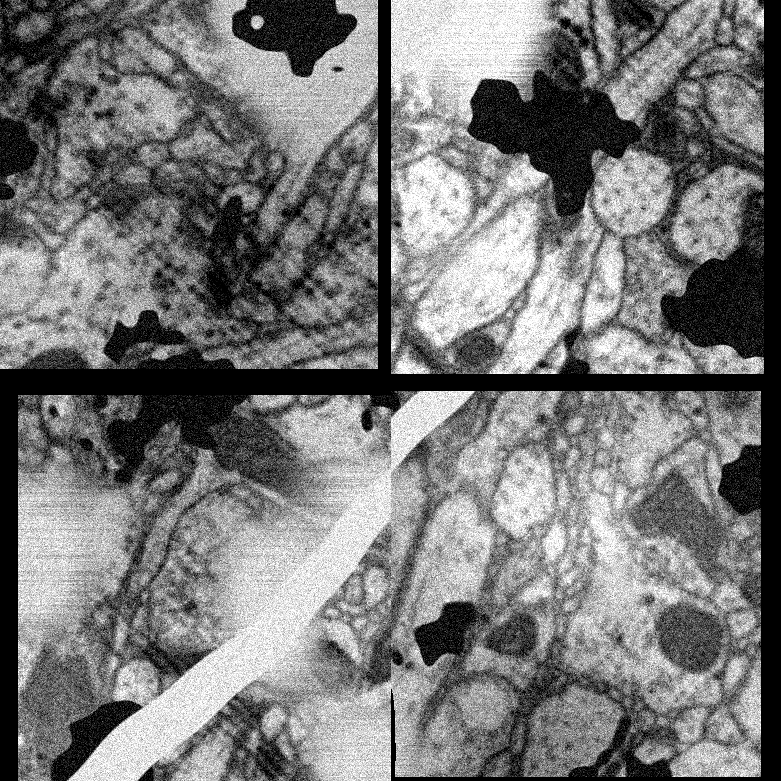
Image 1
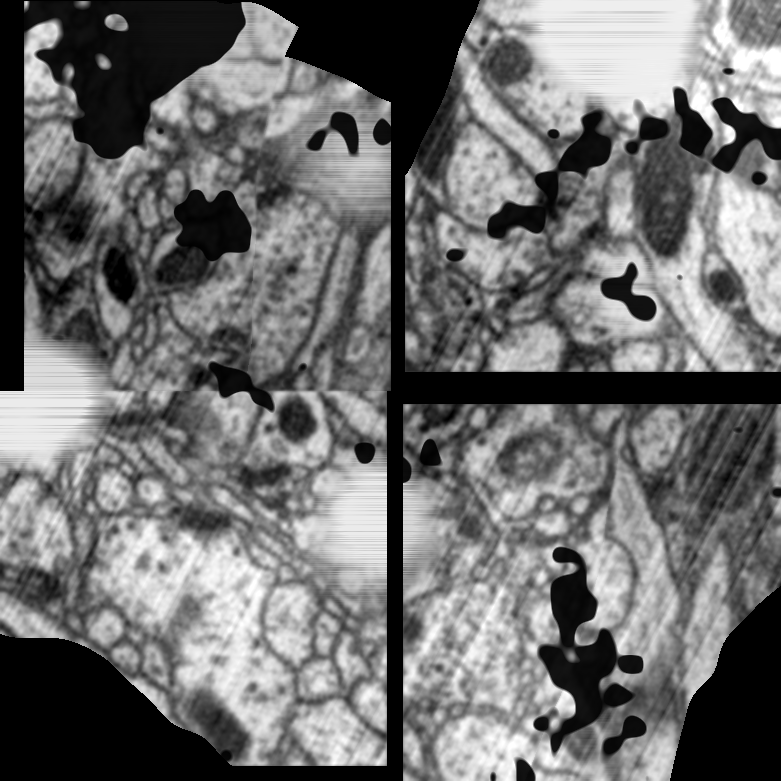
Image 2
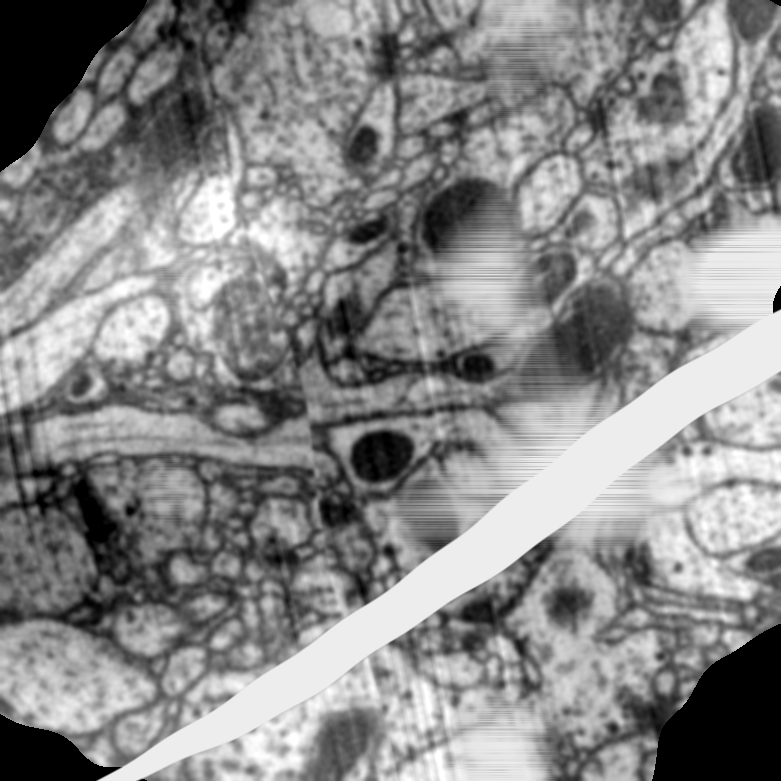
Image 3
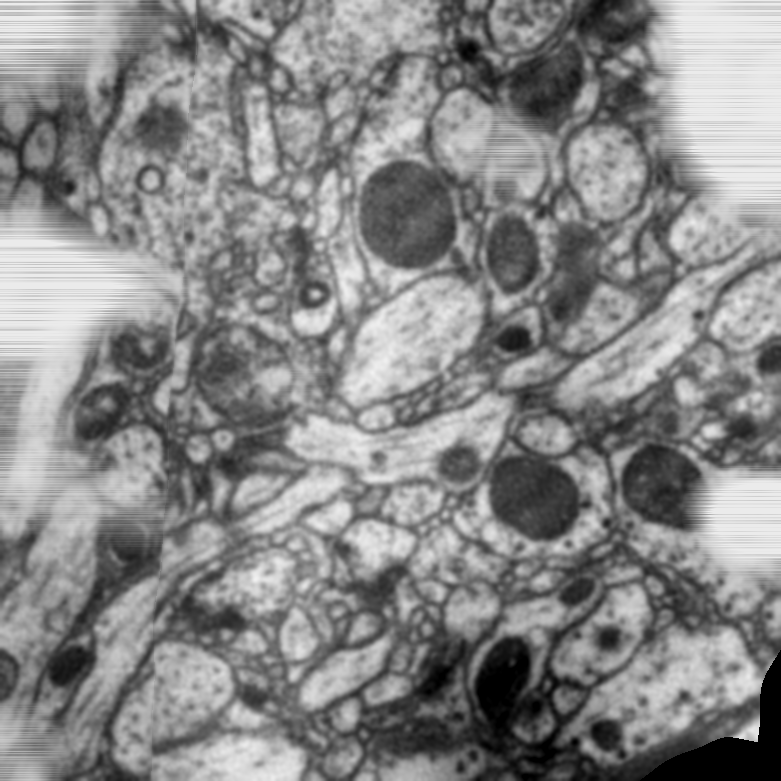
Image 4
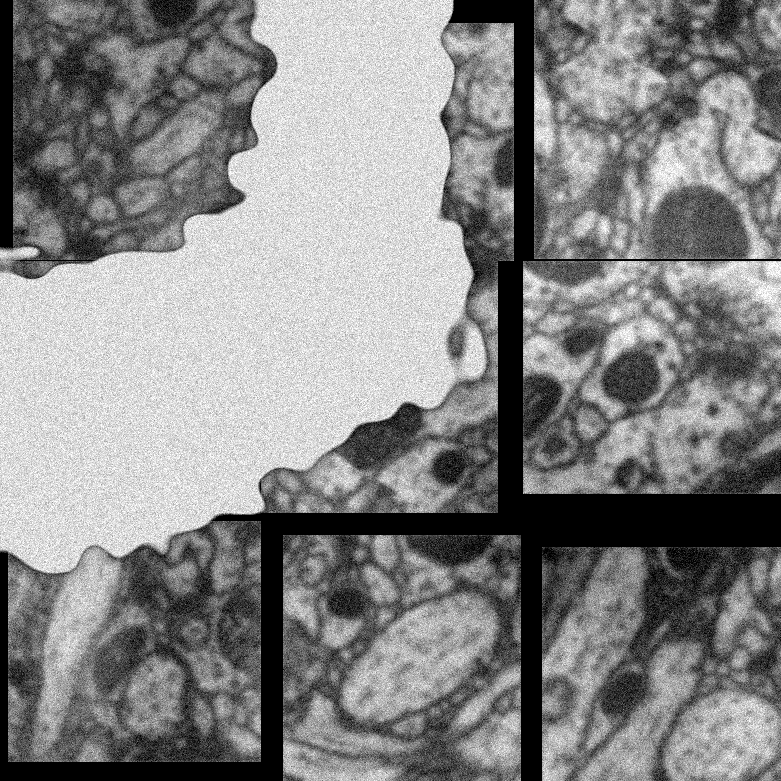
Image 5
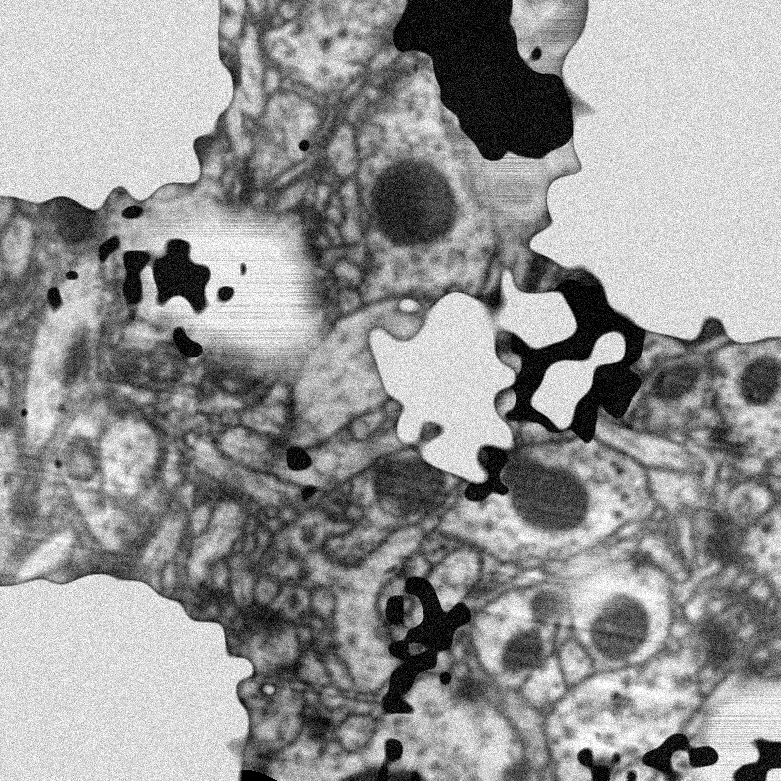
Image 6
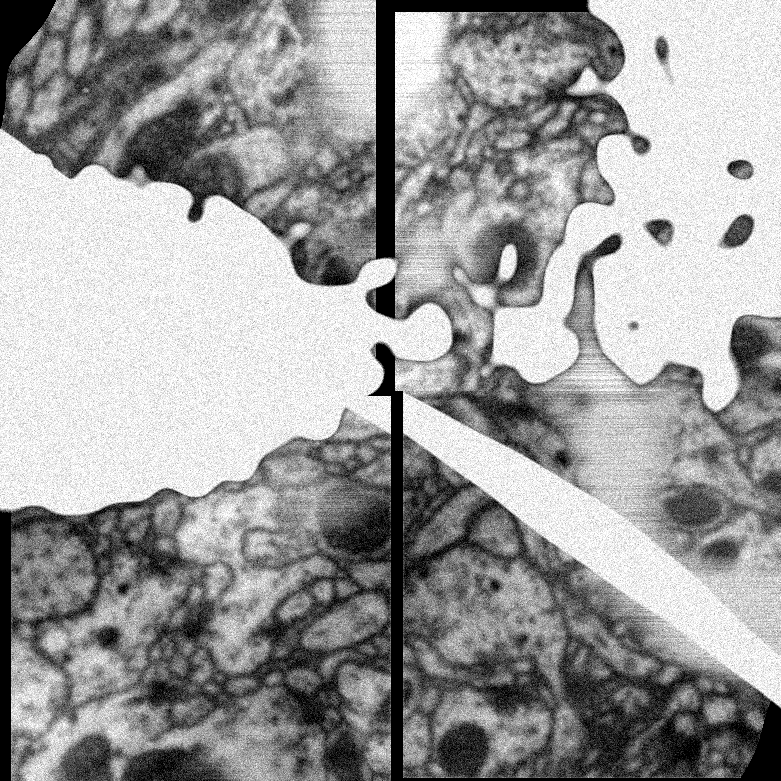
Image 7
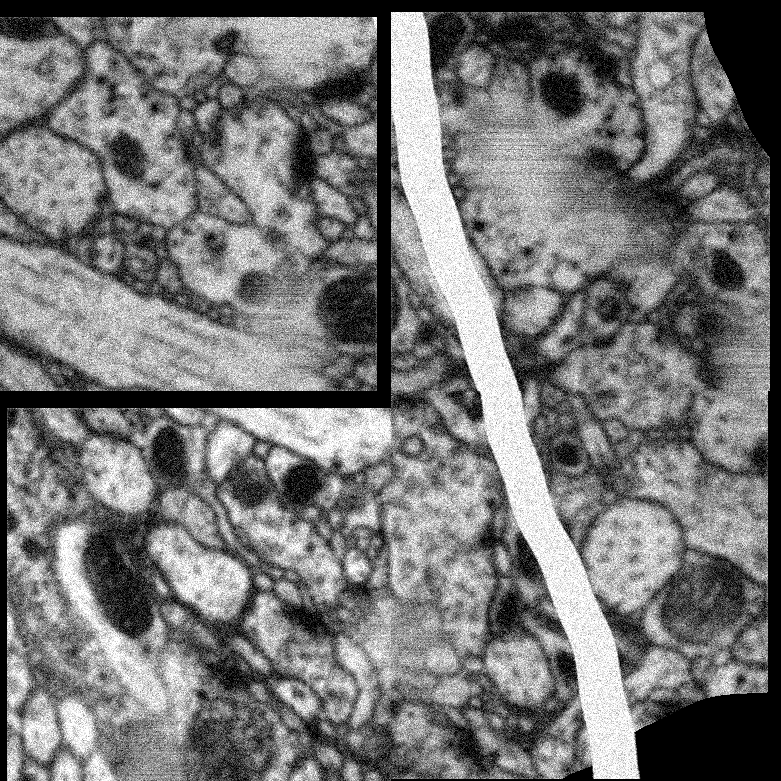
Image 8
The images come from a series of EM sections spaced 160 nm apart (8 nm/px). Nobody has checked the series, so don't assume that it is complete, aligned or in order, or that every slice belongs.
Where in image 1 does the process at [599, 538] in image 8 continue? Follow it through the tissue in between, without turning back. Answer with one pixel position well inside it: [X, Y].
[633, 191]

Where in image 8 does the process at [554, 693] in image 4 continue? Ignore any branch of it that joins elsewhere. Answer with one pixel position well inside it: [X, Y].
[510, 94]

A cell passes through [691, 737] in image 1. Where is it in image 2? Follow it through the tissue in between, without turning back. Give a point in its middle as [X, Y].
[352, 667]

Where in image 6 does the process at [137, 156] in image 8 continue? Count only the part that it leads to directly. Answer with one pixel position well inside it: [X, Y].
[258, 702]

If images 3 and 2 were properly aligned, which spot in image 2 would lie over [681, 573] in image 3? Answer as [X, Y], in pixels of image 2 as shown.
[474, 254]

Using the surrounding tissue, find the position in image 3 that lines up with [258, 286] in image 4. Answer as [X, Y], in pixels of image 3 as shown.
[302, 207]

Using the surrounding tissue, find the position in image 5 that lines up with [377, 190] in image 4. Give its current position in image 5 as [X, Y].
[666, 214]

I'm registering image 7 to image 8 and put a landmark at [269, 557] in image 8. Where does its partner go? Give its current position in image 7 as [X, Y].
[324, 200]

